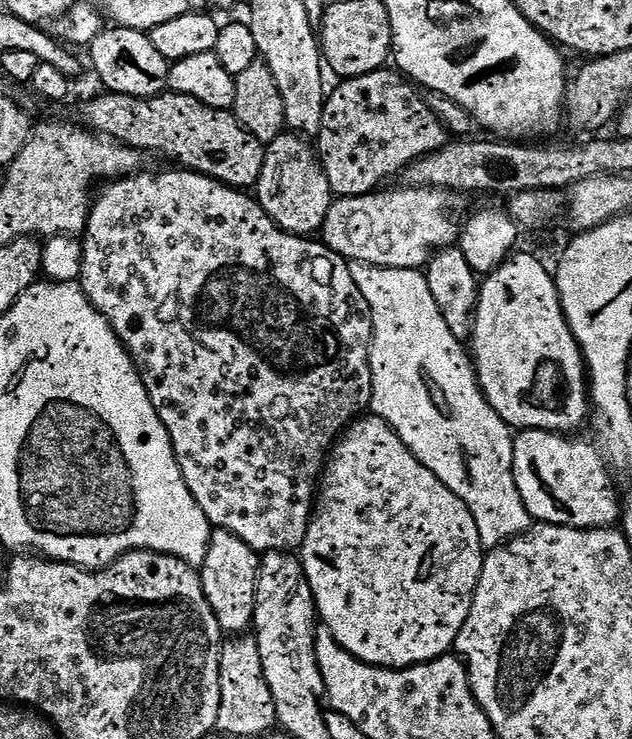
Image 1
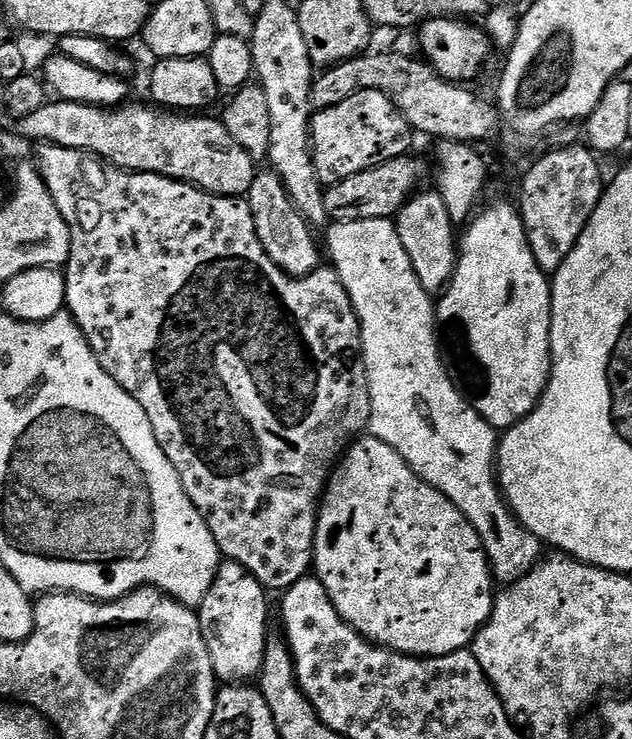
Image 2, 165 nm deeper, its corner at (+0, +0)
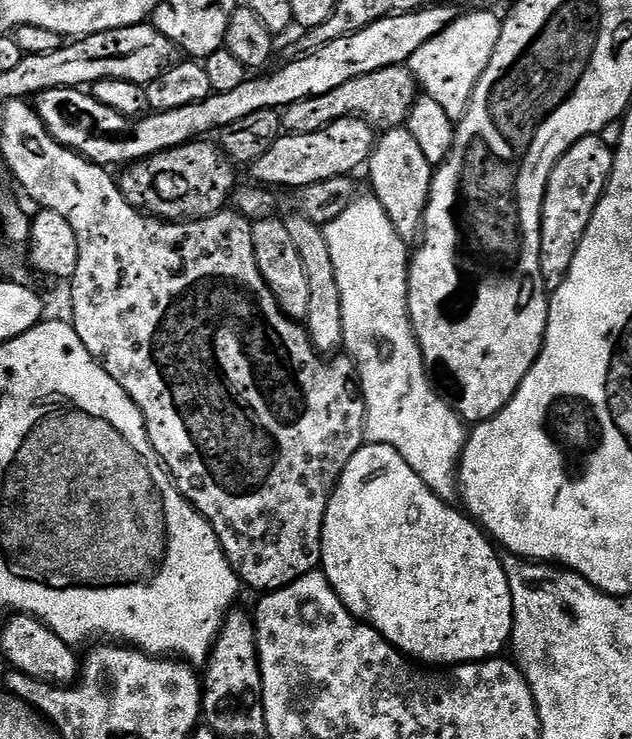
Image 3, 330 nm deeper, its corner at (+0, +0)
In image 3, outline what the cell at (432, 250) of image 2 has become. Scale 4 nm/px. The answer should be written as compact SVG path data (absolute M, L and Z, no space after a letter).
M407 127L387 129L372 147L372 157L366 165L366 173L372 179L371 191L405 242L415 241L421 235L433 171L434 166L422 154Z

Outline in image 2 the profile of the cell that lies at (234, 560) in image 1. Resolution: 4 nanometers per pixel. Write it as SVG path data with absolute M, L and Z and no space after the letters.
M233 560L221 563L206 598L198 605L202 634L206 638L206 650L210 650L210 662L214 662L214 674L217 681L223 682L225 685L246 684L259 677L266 642L270 638L268 596L269 593L258 582L258 578L254 578L254 574L250 574L250 570L246 570L246 566Z

